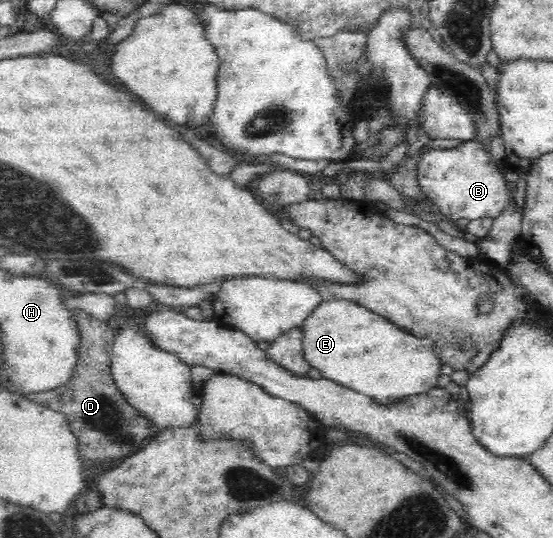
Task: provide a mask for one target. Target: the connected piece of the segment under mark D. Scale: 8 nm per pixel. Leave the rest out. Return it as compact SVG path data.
M76 310L76 320L82 340L78 349L78 364L72 378L63 387L28 394L28 398L66 415L73 434L79 441L81 459L125 459L127 455L133 455L141 447L145 447L147 437L154 436L159 430L150 419L138 413L115 385L111 371L112 349L116 338L113 329L83 310Z

